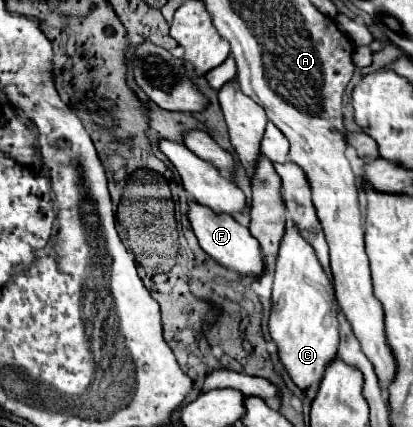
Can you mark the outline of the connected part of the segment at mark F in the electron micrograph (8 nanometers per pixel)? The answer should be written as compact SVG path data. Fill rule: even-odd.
M189 202L189 212L187 218L191 222L191 228L199 240L199 246L211 256L215 258L219 264L223 264L225 268L237 272L237 274L253 274L259 278L261 274L261 266L263 266L263 258L261 258L261 248L259 242L251 236L249 228L241 226L233 216L229 214L217 214L211 208L205 208L197 202Z

